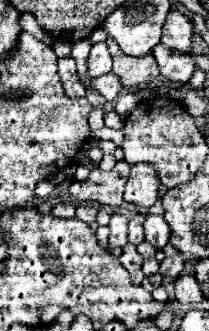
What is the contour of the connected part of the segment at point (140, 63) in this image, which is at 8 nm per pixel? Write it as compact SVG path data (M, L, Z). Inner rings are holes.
M106 38L106 44L108 44L108 50L114 60L112 72L120 78L124 88L136 88L140 84L152 82L160 74L158 64L152 54L146 54L142 58L132 58L132 56L122 54L118 44L112 38Z

